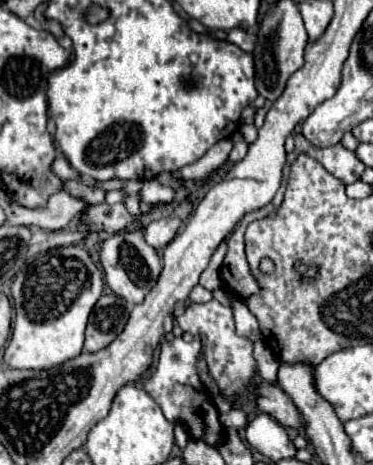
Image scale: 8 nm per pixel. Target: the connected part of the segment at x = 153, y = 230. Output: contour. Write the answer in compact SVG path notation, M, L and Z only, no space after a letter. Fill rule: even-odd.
M181 204L177 210L175 210L175 216L171 218L163 218L163 220L157 220L157 222L151 222L145 230L145 240L149 242L149 246L153 246L155 250L161 250L169 244L169 240L173 240L179 224L187 218L187 214L191 212L191 206L189 204Z

